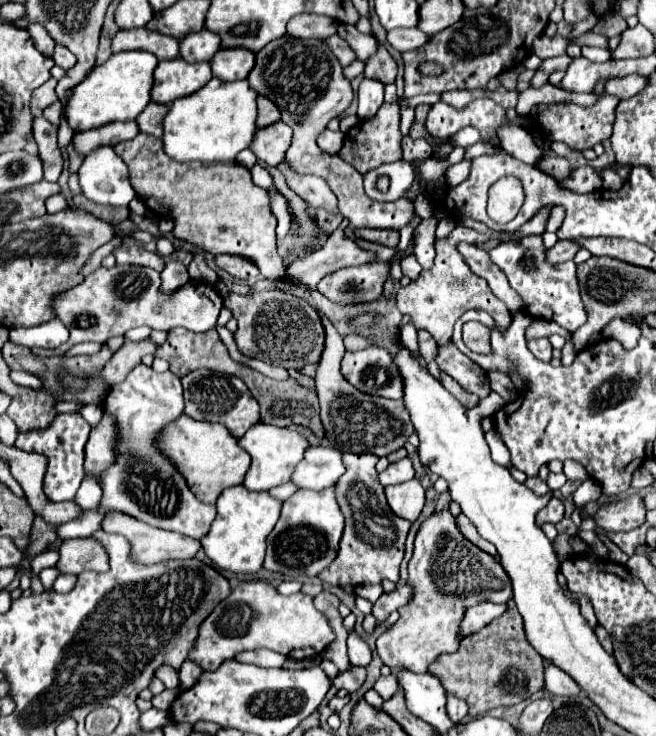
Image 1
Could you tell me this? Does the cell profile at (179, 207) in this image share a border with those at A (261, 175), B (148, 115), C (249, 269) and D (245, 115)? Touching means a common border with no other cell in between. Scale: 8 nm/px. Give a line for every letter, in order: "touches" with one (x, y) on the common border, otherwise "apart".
A: touches (255, 182)
B: touches (149, 134)
C: touches (244, 258)
D: touches (189, 161)

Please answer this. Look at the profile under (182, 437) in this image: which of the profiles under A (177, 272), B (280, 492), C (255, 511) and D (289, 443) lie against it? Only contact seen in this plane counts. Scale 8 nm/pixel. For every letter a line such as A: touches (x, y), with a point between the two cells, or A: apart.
A: apart
B: apart
C: touches (225, 489)
D: touches (249, 457)

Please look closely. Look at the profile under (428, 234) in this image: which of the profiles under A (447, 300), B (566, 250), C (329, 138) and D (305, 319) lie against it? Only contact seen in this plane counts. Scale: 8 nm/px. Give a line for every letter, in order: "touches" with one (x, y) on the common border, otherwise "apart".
A: touches (434, 256)
B: apart
C: apart
D: apart

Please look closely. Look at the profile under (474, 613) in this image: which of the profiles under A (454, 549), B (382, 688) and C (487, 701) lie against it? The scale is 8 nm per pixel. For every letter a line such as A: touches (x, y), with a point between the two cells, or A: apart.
A: touches (475, 605)
B: apart
C: touches (484, 625)

